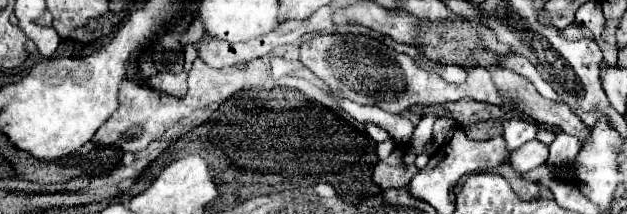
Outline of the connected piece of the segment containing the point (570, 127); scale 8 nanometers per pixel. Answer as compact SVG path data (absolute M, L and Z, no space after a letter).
M477 50L477 52L469 52L467 54L467 62L471 62L471 68L473 66L483 66L483 68L487 68L491 74L493 74L493 80L495 80L495 84L497 84L497 88L505 94L505 96L511 96L511 98L515 98L515 108L517 110L521 110L521 112L525 112L529 118L533 118L535 122L541 122L541 124L551 124L551 126L559 126L559 128L563 128L565 132L569 132L569 134L575 134L579 140L581 140L581 144L583 142L587 142L587 136L589 136L589 130L587 130L587 126L569 110L569 106L565 106L563 102L553 102L553 100L545 100L535 88L533 88L533 84L529 82L529 80L525 80L525 78L521 78L519 74L515 74L515 72L511 72L511 70L503 70L503 68L495 68L493 64L495 64L495 58L493 58L493 54L489 54L489 52L481 52L481 50Z

